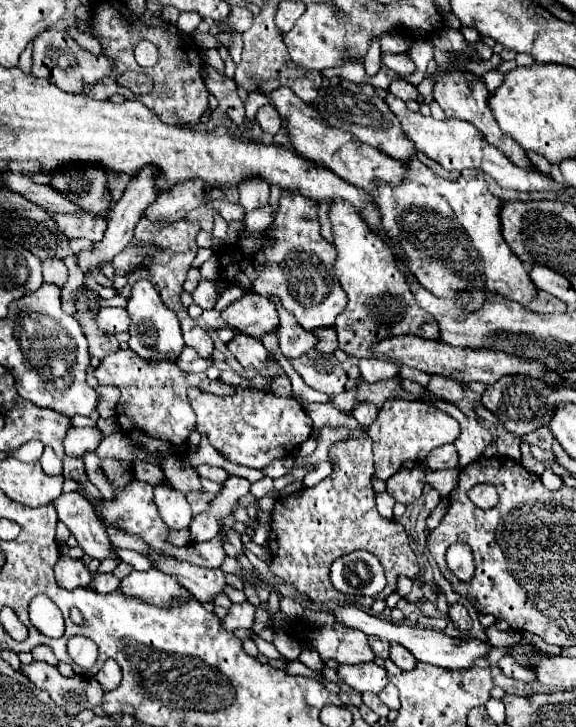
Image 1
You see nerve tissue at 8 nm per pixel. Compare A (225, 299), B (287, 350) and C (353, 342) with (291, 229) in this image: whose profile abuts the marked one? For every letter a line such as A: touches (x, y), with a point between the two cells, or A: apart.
A: touches (238, 285)
B: touches (290, 313)
C: touches (340, 285)

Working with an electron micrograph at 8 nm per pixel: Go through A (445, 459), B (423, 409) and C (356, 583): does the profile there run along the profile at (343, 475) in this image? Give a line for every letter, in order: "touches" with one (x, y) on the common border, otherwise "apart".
A: apart
B: touches (372, 455)
C: touches (351, 552)

